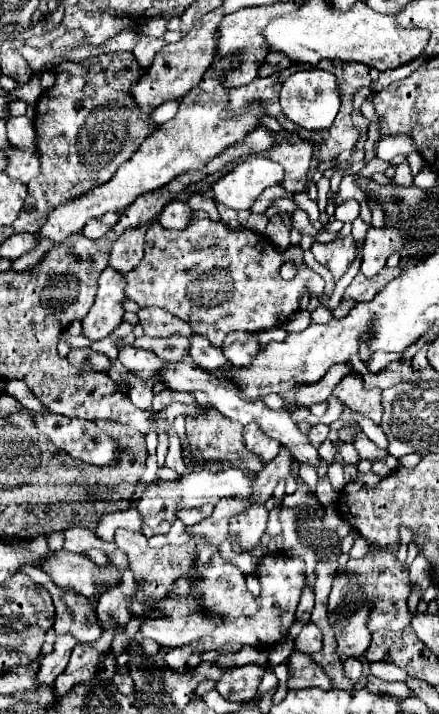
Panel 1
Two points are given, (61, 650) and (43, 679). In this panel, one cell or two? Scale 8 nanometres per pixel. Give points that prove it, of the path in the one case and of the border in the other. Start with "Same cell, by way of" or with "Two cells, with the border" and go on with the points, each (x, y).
Same cell, by way of (49, 663)

